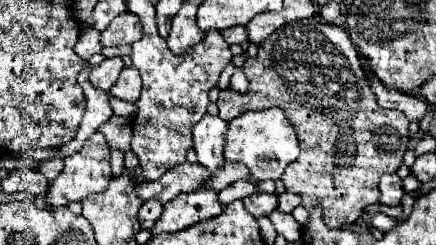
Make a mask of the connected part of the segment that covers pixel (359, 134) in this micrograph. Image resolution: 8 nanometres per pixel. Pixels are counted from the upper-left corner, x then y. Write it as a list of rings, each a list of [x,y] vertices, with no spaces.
[[[316,17],[294,21],[276,29],[258,49],[256,57],[244,61],[244,73],[250,79],[250,91],[238,95],[234,89],[220,91],[218,107],[220,117],[230,121],[250,109],[280,107],[296,127],[300,139],[300,155],[292,161],[282,181],[286,191],[300,193],[306,209],[320,203],[324,207],[324,219],[328,227],[342,227],[354,223],[368,205],[378,203],[378,179],[384,173],[396,173],[402,165],[404,151],[408,149],[408,119],[402,111],[382,109],[376,101],[366,69],[360,63],[356,47],[344,29],[328,23],[320,23]]]

